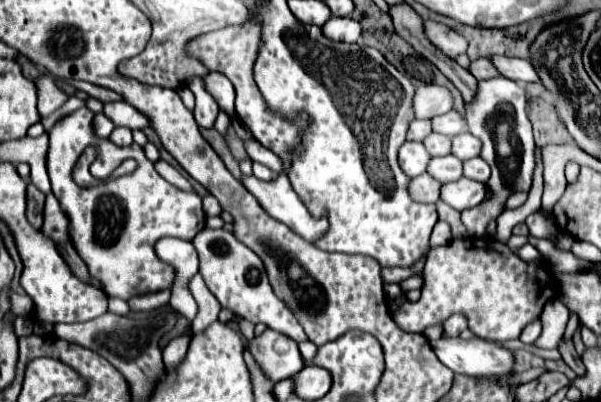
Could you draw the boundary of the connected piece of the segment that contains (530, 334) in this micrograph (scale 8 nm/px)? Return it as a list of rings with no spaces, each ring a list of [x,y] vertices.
[[[537,319],[537,321],[531,321],[531,323],[523,329],[523,333],[521,333],[519,339],[521,339],[525,345],[531,345],[539,335],[541,335],[541,321]]]

